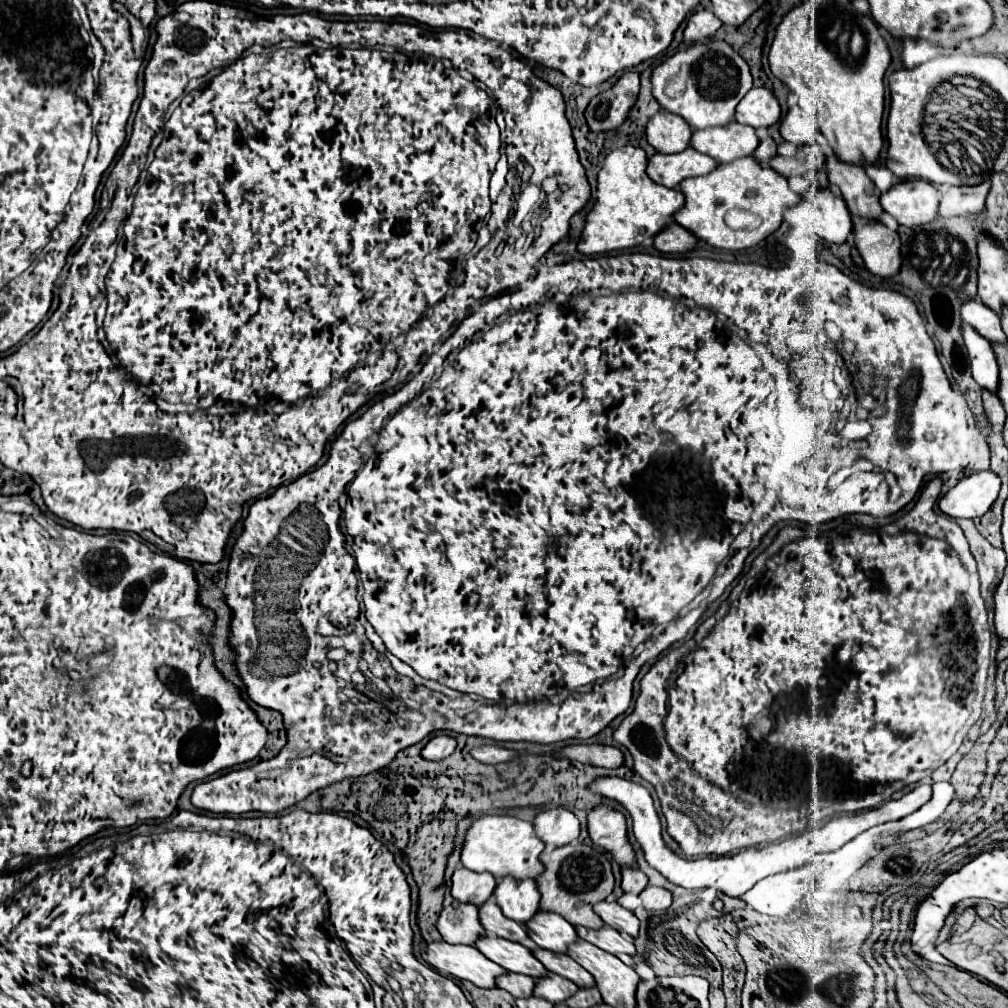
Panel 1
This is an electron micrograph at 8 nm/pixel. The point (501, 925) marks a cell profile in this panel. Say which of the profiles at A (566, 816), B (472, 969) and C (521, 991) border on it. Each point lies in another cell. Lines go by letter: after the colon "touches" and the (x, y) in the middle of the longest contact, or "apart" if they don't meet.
A: apart
B: apart
C: apart

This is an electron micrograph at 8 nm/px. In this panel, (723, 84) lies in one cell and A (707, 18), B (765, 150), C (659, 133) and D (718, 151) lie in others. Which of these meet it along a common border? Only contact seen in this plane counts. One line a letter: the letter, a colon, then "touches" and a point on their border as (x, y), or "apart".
A: touches (698, 41)
B: apart
C: touches (680, 116)
D: touches (713, 126)

